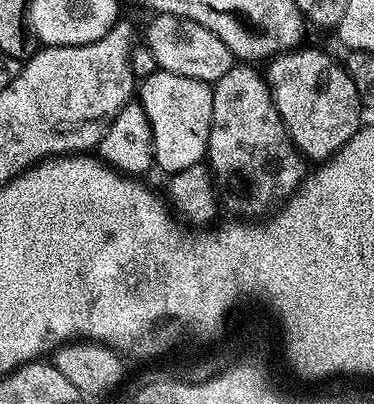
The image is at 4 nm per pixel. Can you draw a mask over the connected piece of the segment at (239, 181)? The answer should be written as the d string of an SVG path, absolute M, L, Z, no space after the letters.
M234 65L212 87L212 124L206 156L215 182L224 183L223 198L225 195L229 205L244 217L283 204L306 178L305 156L296 148L278 113L269 80L252 67Z

